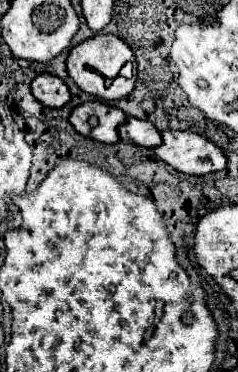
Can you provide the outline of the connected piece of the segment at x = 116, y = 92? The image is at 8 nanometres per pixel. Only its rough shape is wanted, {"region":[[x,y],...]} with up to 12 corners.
{"region":[[96,35],[70,51],[68,75],[106,101],[136,85],[118,79],[136,57],[116,35]]}

